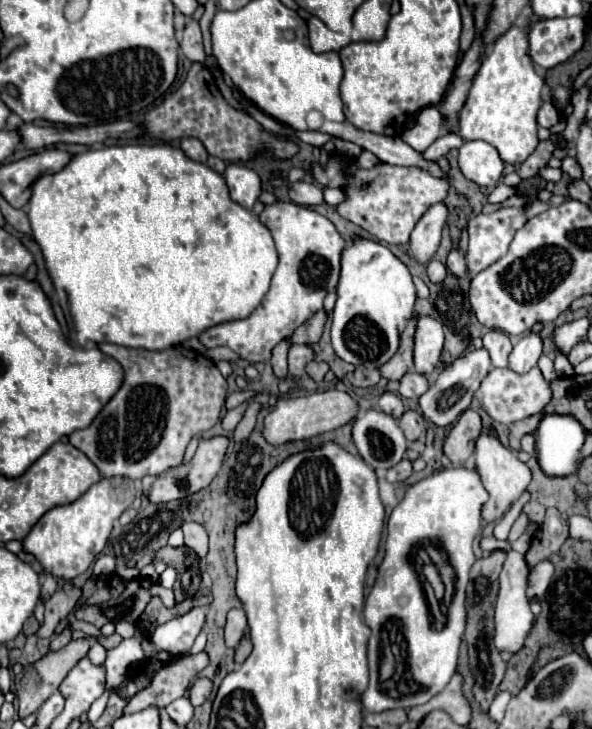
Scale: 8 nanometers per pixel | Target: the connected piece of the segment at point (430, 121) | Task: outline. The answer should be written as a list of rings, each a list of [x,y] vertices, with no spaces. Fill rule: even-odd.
[[[427,106],[419,112],[417,122],[411,130],[407,130],[401,140],[407,142],[413,150],[417,152],[425,152],[439,136],[441,136],[441,114],[437,106]]]

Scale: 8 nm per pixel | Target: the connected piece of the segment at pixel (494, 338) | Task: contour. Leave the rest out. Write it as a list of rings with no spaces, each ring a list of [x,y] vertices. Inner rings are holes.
[[[489,330],[483,336],[483,346],[489,350],[495,368],[507,368],[509,366],[509,360],[507,358],[509,358],[513,346],[511,346],[511,340],[509,340],[509,336],[505,332]]]

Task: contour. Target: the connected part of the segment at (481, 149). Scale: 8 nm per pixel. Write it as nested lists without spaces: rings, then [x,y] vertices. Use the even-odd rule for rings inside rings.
[[[475,140],[463,142],[459,148],[459,168],[467,180],[493,190],[503,172],[503,162],[491,144]]]

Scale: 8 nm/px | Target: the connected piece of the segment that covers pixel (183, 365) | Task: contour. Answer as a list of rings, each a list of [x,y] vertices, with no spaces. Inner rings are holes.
[[[103,342],[99,350],[123,366],[125,380],[91,426],[73,432],[69,442],[79,448],[105,478],[125,476],[139,480],[147,474],[155,476],[179,466],[191,438],[213,428],[219,420],[227,398],[227,382],[217,366],[183,346],[151,352]]]

